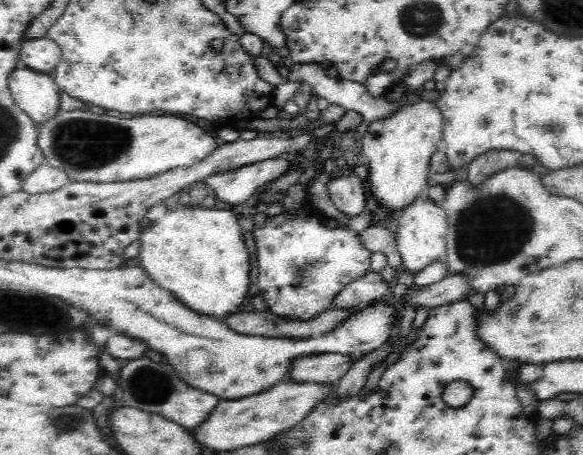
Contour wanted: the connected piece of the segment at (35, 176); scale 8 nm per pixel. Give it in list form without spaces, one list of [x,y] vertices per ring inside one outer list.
[[[44,163],[38,166],[32,174],[26,176],[21,184],[21,190],[28,194],[40,194],[52,192],[72,182],[72,178],[66,175],[64,170]]]

